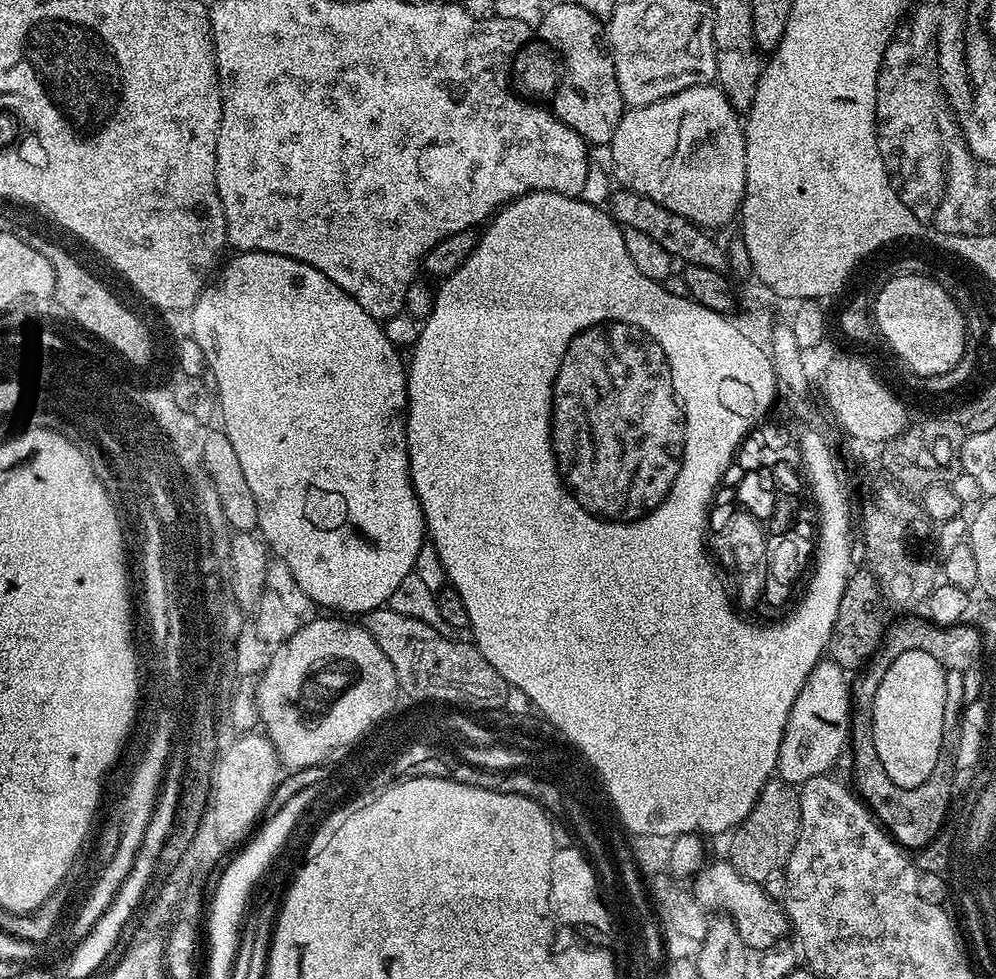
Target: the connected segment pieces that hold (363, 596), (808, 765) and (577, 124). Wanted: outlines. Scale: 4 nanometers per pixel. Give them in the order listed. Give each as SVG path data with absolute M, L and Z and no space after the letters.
M242 252L233 257L228 265L225 263L219 269L218 275L192 305L190 336L195 340L198 351L205 355L206 368L214 372L214 392L222 402L222 418L228 419L224 433L230 438L230 446L234 446L234 454L238 454L242 474L246 474L250 494L254 494L254 506L258 506L256 526L259 535L268 545L271 555L290 566L294 582L298 582L312 603L321 609L333 608L336 614L363 614L385 607L398 582L417 567L420 547L426 544L424 515L408 469L408 439L404 433L408 406L405 361L400 361L401 353L397 346L386 338L381 321L366 314L350 294L330 282L326 274L314 270L314 266L273 252Z
M821 658L810 670L802 690L798 690L798 698L794 698L794 706L790 706L790 718L786 718L786 730L782 734L782 742L778 750L776 772L779 779L787 784L799 786L805 784L810 778L822 776L833 771L832 767L840 760L840 755L845 755L849 747L848 726L852 715L852 690L850 676L829 658Z
M579 2L556 4L543 13L534 32L538 40L548 44L562 61L559 84L550 96L550 110L589 145L608 146L614 138L614 130L618 130L618 122L624 117L626 105L614 66L609 64L602 51L602 30L596 27L599 20L599 17L590 14L590 10L583 8Z

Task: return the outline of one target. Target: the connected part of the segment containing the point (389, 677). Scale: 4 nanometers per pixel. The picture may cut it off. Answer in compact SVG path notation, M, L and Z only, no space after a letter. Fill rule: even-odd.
M317 618L311 620L306 626L302 626L302 630L298 630L298 634L294 634L286 643L279 645L275 649L276 652L272 656L272 661L264 668L264 673L258 676L256 680L256 704L259 712L259 723L262 725L263 735L274 746L280 763L285 769L288 768L312 768L315 764L325 763L328 755L332 753L332 748L336 748L339 744L348 744L348 740L360 736L360 732L364 732L364 728L368 728L368 724L372 724L372 720L376 721L376 716L380 716L380 712L387 714L389 709L389 700L391 700L391 690L397 685L394 667L390 664L390 659L386 658L379 648L378 643L364 629L363 623L356 622L351 624L348 618L332 618L336 620L323 620Z

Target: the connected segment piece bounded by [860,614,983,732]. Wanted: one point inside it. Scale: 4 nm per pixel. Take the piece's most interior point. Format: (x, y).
(956, 647)

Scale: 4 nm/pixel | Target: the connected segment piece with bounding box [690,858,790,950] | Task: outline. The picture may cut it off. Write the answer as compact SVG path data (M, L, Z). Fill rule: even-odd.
M721 858L713 862L705 863L699 872L695 873L694 881L696 885L691 885L690 891L694 895L697 903L705 910L712 914L723 914L728 916L738 930L738 934L742 934L742 942L750 950L765 950L774 945L781 943L785 939L784 935L789 935L790 925L788 923L788 913L773 897L769 896L763 887L755 880L748 880L744 876L740 876L734 870L734 866L727 859Z

